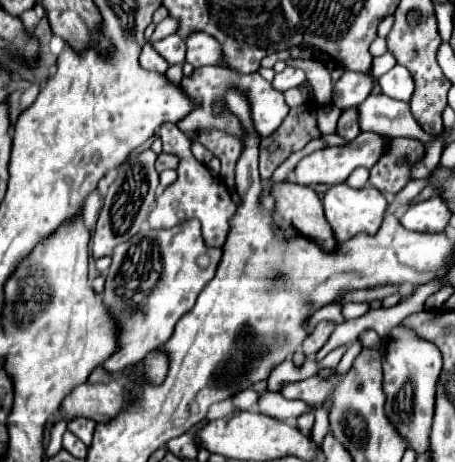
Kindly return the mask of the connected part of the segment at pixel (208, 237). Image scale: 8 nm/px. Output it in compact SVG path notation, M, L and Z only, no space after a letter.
M163 124L159 130L159 138L163 142L163 152L177 154L179 158L177 174L179 176L155 200L153 210L149 214L149 226L151 228L173 228L177 224L183 224L185 220L195 218L201 222L201 232L203 232L203 240L207 246L225 244L225 236L229 236L229 220L233 218L233 212L237 210L225 182L219 176L213 176L205 164L195 160L195 156L191 154L191 142L175 124Z

